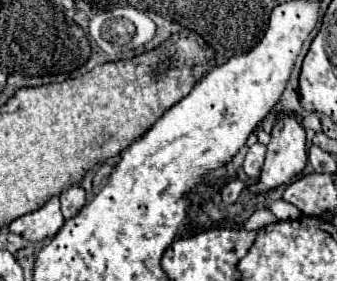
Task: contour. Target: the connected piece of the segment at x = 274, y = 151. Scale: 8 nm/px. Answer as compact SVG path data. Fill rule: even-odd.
M294 115L276 117L262 173L258 181L250 185L250 193L262 195L288 183L292 177L302 173L306 159L308 155L304 127L296 121Z

